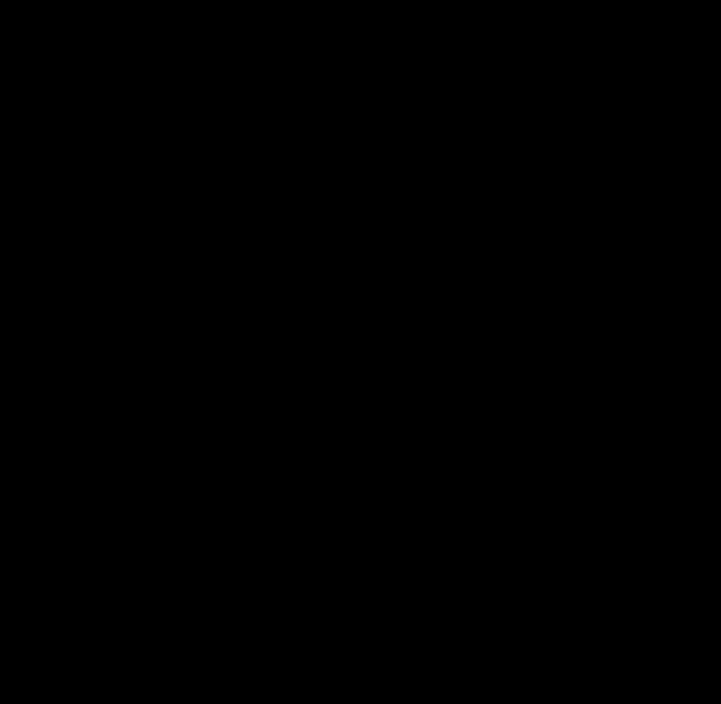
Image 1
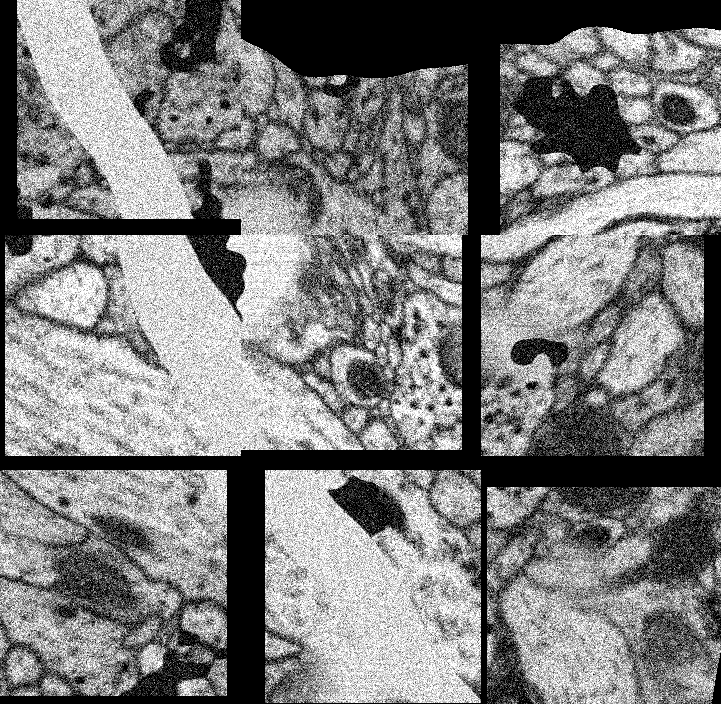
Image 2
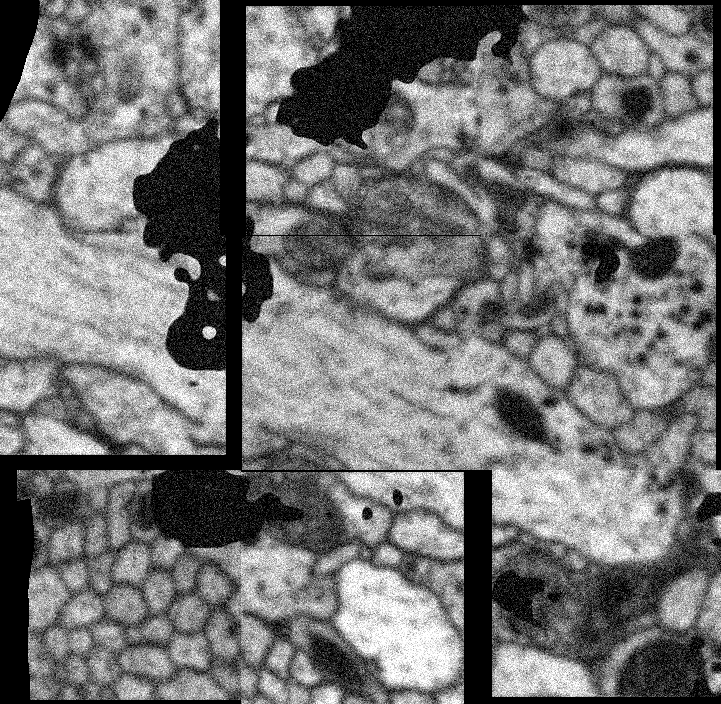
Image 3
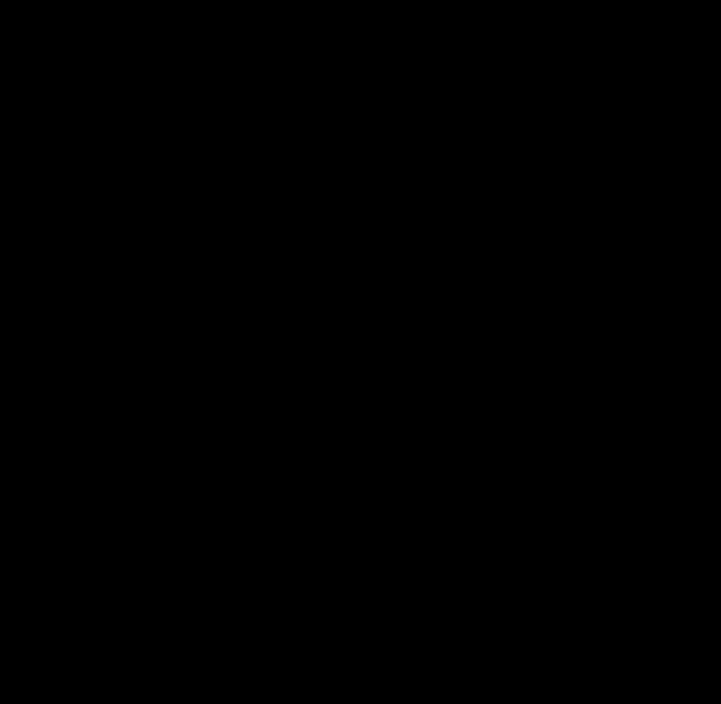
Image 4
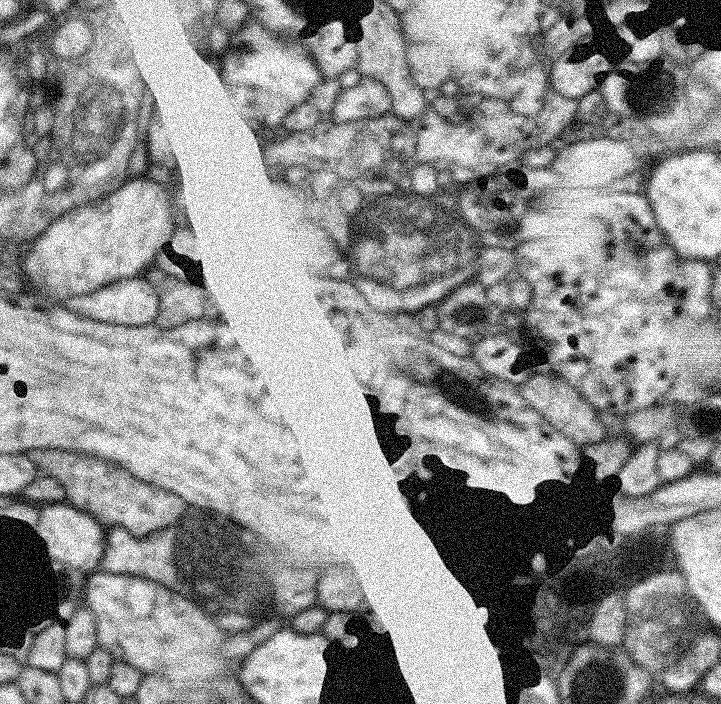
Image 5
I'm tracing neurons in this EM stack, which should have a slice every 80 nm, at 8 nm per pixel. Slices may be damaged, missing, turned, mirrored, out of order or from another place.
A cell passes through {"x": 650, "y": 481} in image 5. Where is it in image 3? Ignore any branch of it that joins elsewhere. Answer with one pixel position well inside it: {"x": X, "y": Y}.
{"x": 668, "y": 453}

